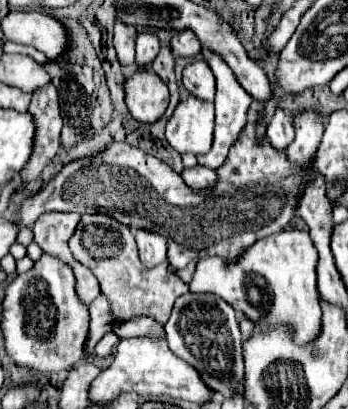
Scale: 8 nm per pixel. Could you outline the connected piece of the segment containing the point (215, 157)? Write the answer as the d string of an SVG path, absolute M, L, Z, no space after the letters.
M212 54L210 58L210 68L216 76L216 130L214 130L214 144L212 144L212 150L206 154L206 156L198 156L198 162L206 168L212 168L212 170L218 170L226 158L228 158L228 150L230 146L238 140L238 136L242 134L242 130L246 128L246 116L248 116L248 108L250 104L254 102L254 98L238 86L238 80L236 76L232 74L232 70L226 66L226 62L222 58L218 58L216 54Z

